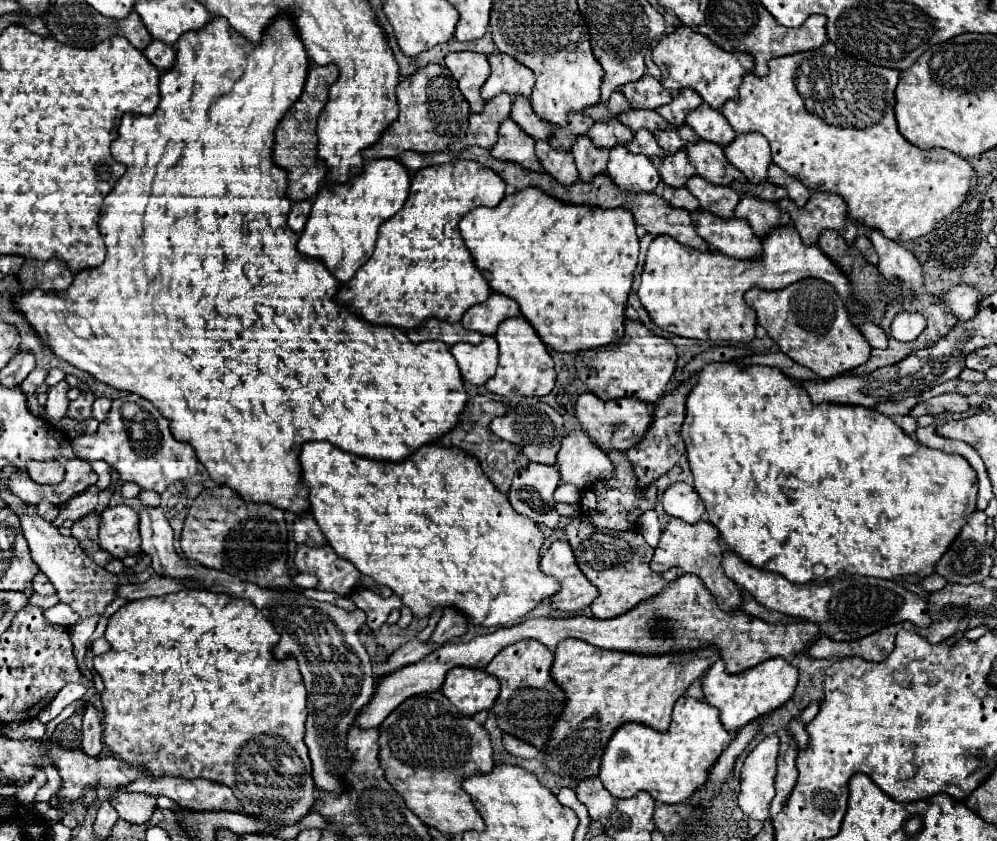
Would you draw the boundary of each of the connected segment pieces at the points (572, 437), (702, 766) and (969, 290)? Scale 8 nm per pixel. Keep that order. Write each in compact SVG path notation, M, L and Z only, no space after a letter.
M571 432L565 436L557 454L557 468L561 468L561 482L579 488L613 476L613 462L585 432Z
M681 696L675 702L673 720L667 732L657 732L641 722L629 722L617 728L605 746L599 778L617 798L631 798L645 790L659 804L679 804L705 782L709 766L729 742L731 734L723 728L717 708L703 700Z
M953 286L949 292L941 292L937 298L939 304L951 308L951 312L959 322L965 322L977 314L981 292L977 292L977 288L973 286Z

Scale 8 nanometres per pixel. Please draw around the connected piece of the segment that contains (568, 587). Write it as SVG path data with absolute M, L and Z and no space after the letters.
M557 540L547 548L539 562L539 568L543 574L557 578L561 584L559 592L549 598L551 608L555 610L575 614L599 596L597 588L589 584L589 580L577 568L573 550L569 544L565 544L565 540Z

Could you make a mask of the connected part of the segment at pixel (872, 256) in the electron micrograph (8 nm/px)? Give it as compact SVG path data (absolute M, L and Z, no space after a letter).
M859 234L857 236L857 240L855 240L855 248L871 262L871 264L879 264L879 258L877 258L877 252L875 252L875 248L873 248L873 244L871 244L871 240L867 238L867 236L863 236L863 234Z

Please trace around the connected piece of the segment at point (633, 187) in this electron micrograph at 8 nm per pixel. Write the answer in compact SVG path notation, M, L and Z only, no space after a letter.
M619 144L611 148L607 172L627 192L653 192L659 182L659 172L647 156L633 154Z

